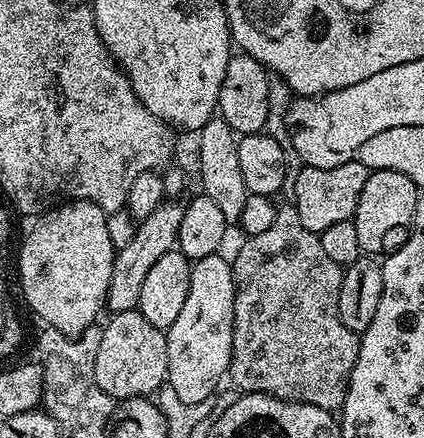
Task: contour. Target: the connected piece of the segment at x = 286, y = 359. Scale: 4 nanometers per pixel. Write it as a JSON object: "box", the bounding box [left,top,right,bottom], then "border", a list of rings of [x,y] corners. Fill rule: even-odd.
{"box":[229,203,360,410],"border":[[[286,203],[286,206],[281,206],[278,209],[276,219],[272,219],[272,224],[261,235],[246,237],[243,242],[243,245],[238,249],[238,254],[232,257],[234,267],[234,326],[232,327],[229,380],[234,380],[235,387],[242,393],[266,393],[269,397],[278,397],[282,401],[299,401],[321,409],[341,410],[348,391],[352,367],[356,367],[360,340],[359,334],[349,330],[348,327],[344,327],[344,323],[340,321],[340,312],[337,310],[343,266],[332,263],[331,257],[325,253],[323,245],[320,244],[318,234],[308,231],[308,227],[304,227],[304,223],[300,223],[300,215],[290,203]]]}

